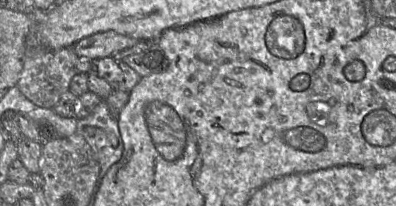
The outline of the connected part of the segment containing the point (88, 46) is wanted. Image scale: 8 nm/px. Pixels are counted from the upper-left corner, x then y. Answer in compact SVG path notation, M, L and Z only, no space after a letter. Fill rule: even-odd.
M107 31L85 37L73 44L71 48L79 57L96 62L98 59L113 56L121 50L133 46L138 41L133 37Z

